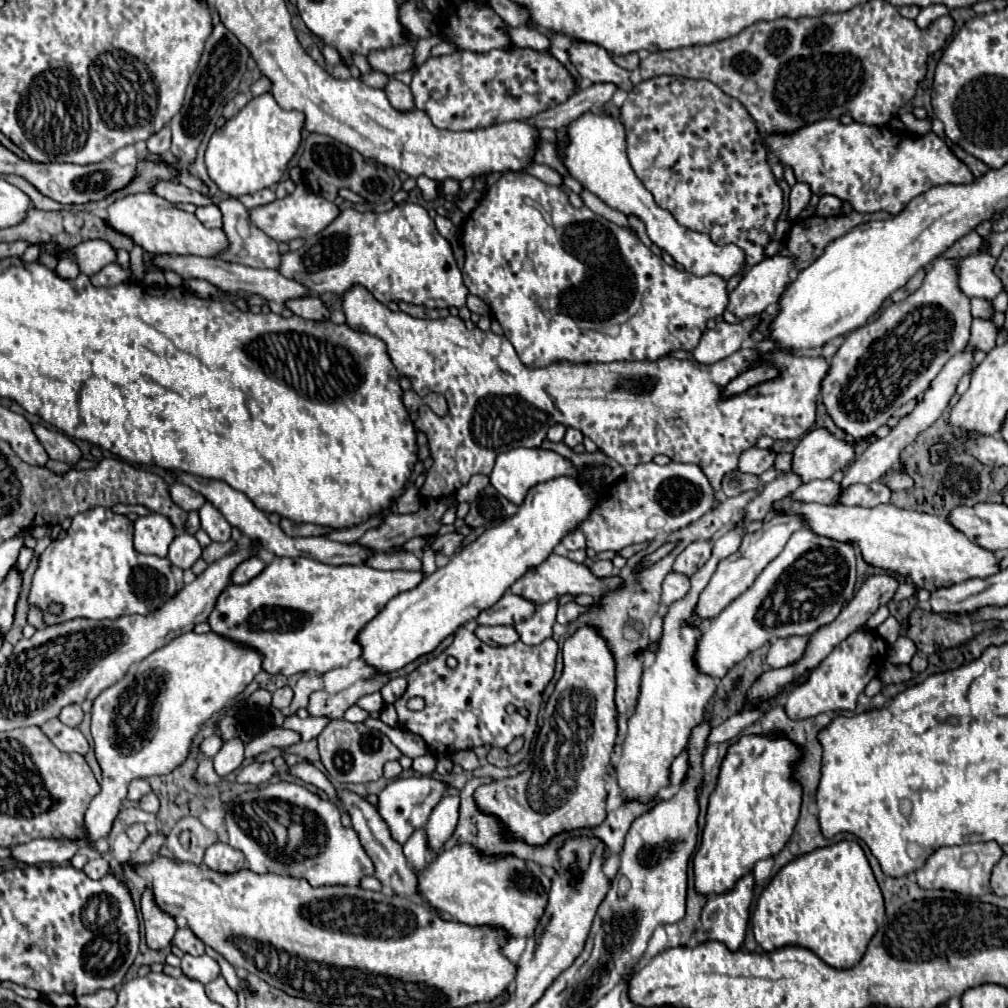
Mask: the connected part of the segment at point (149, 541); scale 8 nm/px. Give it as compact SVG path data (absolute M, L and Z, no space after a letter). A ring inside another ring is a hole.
M162 514L140 516L134 522L134 548L142 554L156 554L164 558L174 538L176 528Z

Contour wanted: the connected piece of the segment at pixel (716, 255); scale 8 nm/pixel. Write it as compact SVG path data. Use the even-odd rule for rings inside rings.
M584 112L580 118L576 118L568 124L566 136L568 136L566 142L558 140L558 148L562 152L560 160L566 166L568 174L574 180L578 180L584 190L590 190L592 194L596 194L610 208L624 212L626 216L636 216L638 220L642 220L650 240L660 250L668 252L678 264L686 266L688 272L692 272L696 276L714 272L728 280L746 268L742 248L738 248L736 244L724 244L724 246L714 244L708 238L708 234L680 226L668 210L660 208L654 202L652 194L644 188L644 184L638 180L638 176L634 174L634 170L628 162L626 130L624 130L624 124L620 122L620 118L610 116L610 114Z

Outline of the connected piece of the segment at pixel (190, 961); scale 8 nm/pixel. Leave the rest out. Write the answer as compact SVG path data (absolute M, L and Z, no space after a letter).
M184 954L180 968L182 968L182 972L186 976L196 978L202 984L208 984L208 982L212 982L214 978L220 976L220 964L212 956L208 956L208 954L202 954L202 956Z

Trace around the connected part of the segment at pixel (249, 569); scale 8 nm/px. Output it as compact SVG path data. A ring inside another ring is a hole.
M250 558L250 560L246 560L246 562L242 562L236 570L234 570L234 574L232 574L232 582L234 584L248 584L252 578L256 578L262 570L264 570L264 562L260 560L260 558Z

